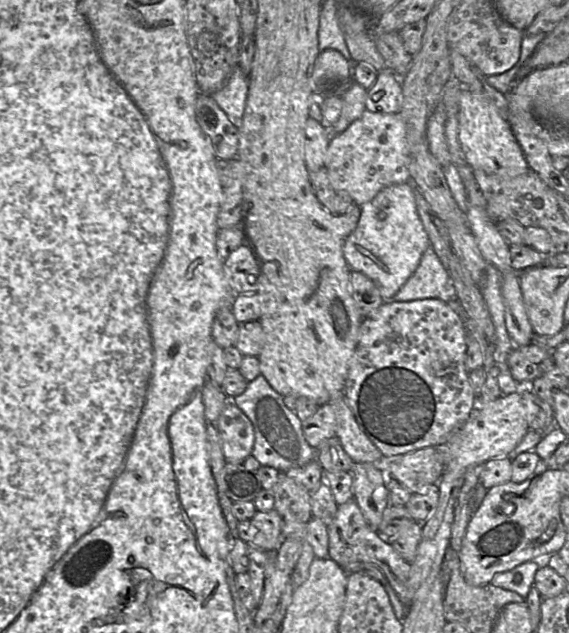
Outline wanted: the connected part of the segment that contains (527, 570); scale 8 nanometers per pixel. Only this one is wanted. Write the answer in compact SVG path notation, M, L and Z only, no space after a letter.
M526 561L509 571L497 573L491 583L499 588L515 592L525 599L533 586L534 576L539 568L534 561Z

